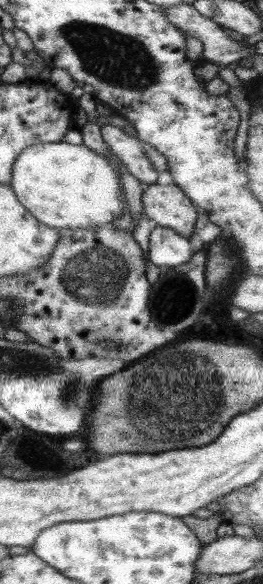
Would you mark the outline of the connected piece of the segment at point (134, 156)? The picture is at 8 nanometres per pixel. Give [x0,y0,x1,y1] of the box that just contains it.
[99,124,157,186]

